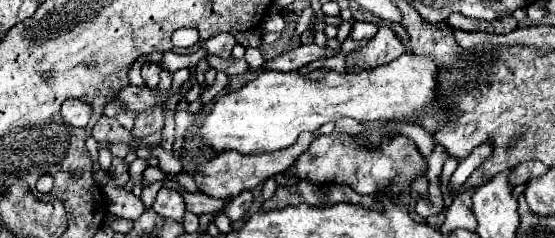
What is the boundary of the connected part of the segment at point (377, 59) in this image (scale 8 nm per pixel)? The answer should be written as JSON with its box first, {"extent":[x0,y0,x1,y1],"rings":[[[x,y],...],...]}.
{"extent":[346,26,408,68],"rings":[[[380,26],[378,34],[372,40],[368,40],[364,44],[364,48],[360,48],[360,52],[356,52],[356,56],[346,56],[346,64],[348,64],[348,68],[352,68],[352,64],[376,66],[376,64],[392,62],[406,52],[408,52],[408,48],[398,40],[394,30],[388,26]]]}

